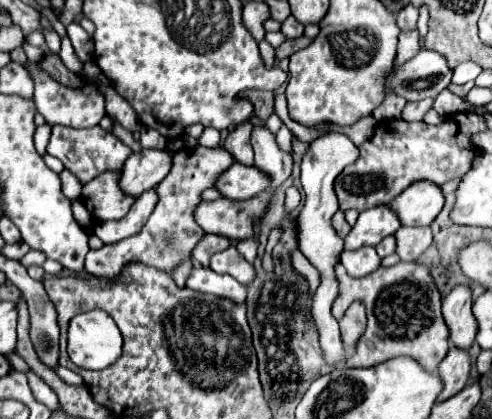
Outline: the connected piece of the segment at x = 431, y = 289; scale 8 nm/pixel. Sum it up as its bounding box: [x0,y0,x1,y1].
[332,261,450,373]

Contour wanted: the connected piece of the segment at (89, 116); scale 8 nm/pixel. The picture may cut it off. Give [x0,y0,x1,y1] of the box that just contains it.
[28,63,106,129]

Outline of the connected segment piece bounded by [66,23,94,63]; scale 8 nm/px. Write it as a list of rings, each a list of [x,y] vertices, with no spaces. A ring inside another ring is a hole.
[[[70,23],[70,25],[66,27],[66,31],[68,31],[68,37],[70,37],[72,45],[74,45],[76,57],[78,57],[82,63],[84,63],[84,61],[90,61],[90,59],[92,59],[92,51],[94,51],[90,35],[88,35],[78,23]]]

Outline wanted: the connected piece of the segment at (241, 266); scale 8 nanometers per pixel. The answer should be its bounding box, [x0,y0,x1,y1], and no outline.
[210,243,256,285]

